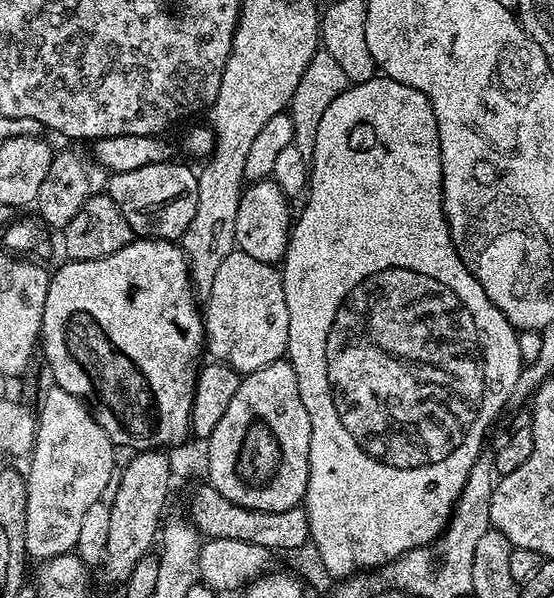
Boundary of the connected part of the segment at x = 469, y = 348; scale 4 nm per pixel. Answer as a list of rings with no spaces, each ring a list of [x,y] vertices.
[[[385,77],[348,86],[328,105],[316,129],[315,159],[310,165],[308,188],[311,196],[304,215],[293,224],[285,258],[280,264],[284,297],[288,301],[286,349],[288,361],[296,369],[300,401],[304,401],[304,409],[308,409],[312,425],[308,445],[308,489],[304,500],[310,543],[318,550],[323,569],[341,581],[363,569],[380,567],[391,559],[399,559],[404,553],[425,548],[445,532],[468,481],[468,473],[479,455],[483,454],[486,430],[507,408],[509,394],[523,369],[524,359],[522,347],[518,344],[519,332],[496,309],[496,305],[492,305],[480,281],[476,281],[454,248],[442,208],[440,133],[436,113],[432,113],[432,105],[424,93]]]

